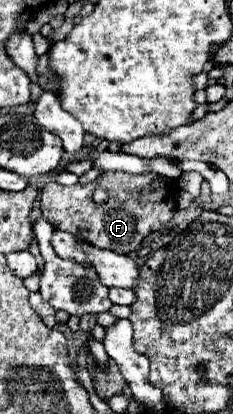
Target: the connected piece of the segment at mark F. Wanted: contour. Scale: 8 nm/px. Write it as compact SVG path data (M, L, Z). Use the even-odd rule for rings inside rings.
M105 171L99 175L95 183L89 185L71 185L61 187L59 183L47 183L41 189L41 211L47 221L59 229L69 233L85 231L85 241L93 243L99 249L109 249L115 253L131 253L139 247L143 237L159 231L171 217L177 207L177 185L167 185L161 189L151 189L151 183L157 179L157 173L139 173L131 175L125 171ZM103 187L109 191L109 199L103 205L93 201L93 189Z

